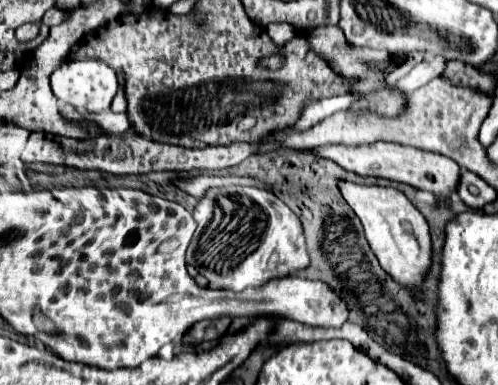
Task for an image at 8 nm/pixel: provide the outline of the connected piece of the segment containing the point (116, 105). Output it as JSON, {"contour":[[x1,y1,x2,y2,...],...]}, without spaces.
{"contour":[[117,73,117,79,119,79,119,89,117,89,117,95,111,103,111,111,125,113,127,111,127,99,125,99,125,77,123,77,123,73]]}

